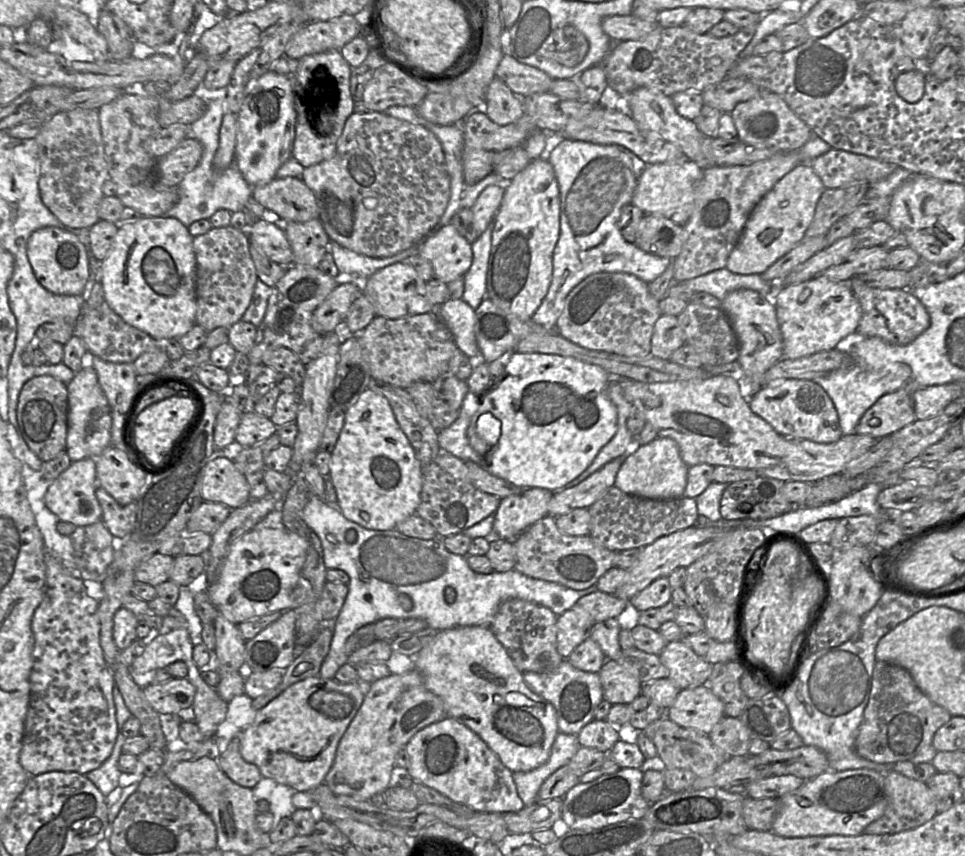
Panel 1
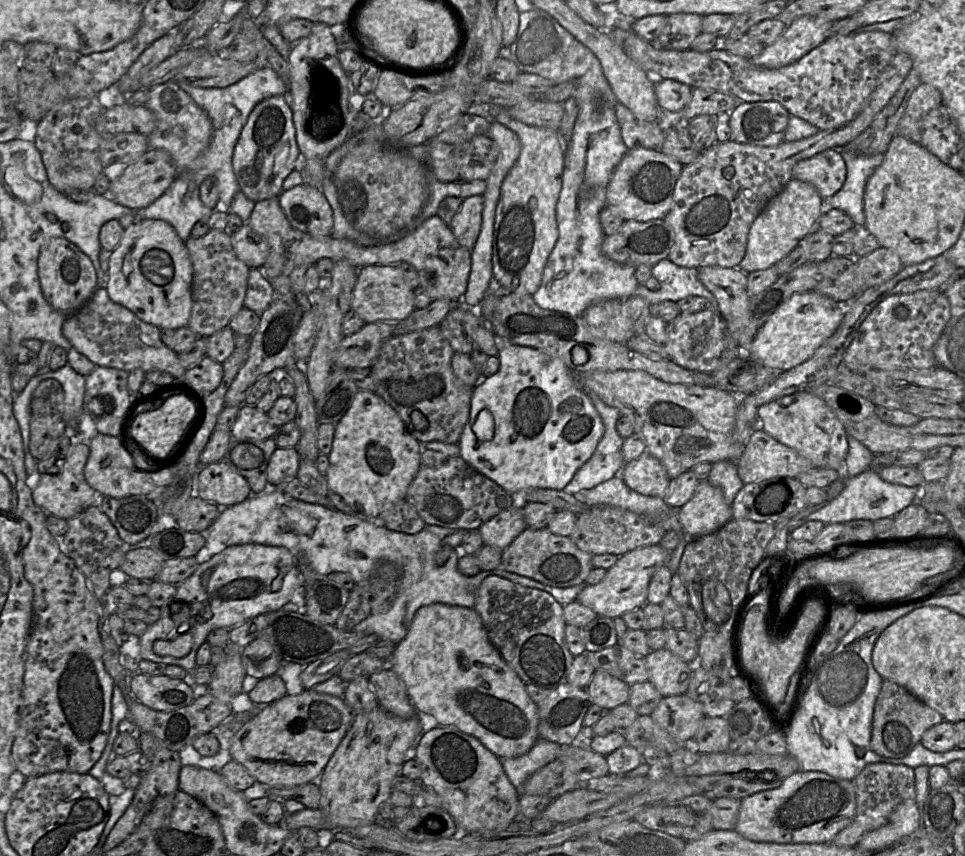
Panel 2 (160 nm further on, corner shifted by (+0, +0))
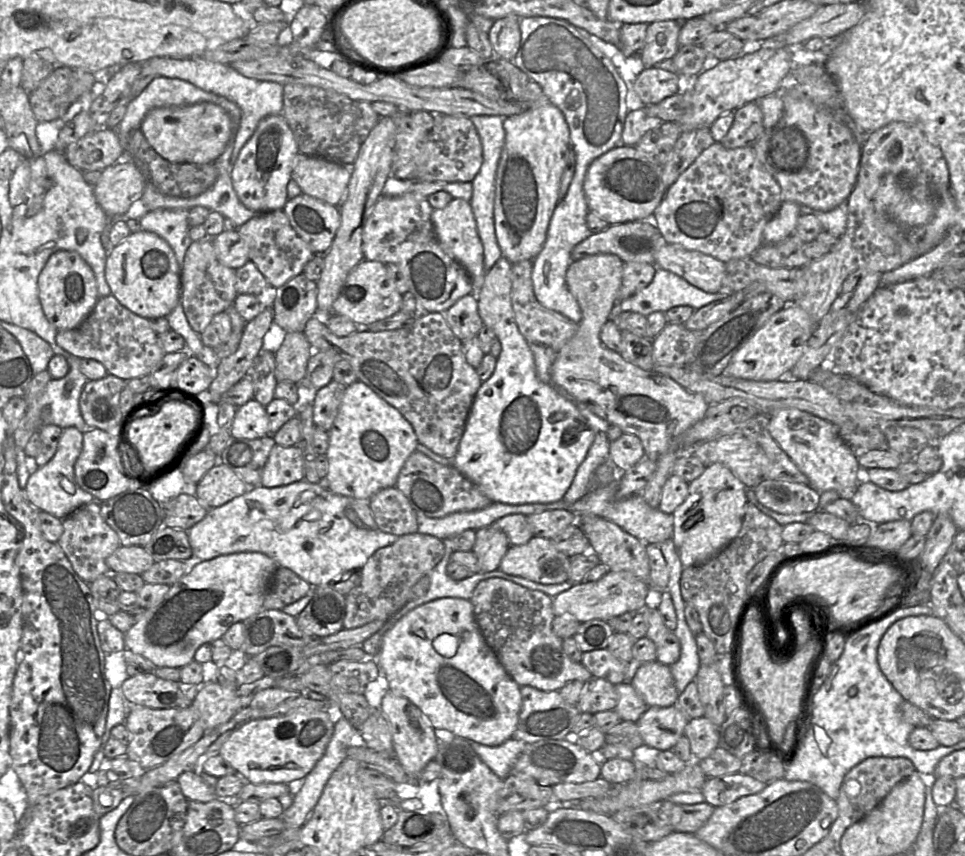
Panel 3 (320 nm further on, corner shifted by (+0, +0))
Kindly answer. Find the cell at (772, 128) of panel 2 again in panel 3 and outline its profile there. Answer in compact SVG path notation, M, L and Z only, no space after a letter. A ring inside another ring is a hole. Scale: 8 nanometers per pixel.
M748 102L737 108L734 115L732 126L720 142L727 148L754 146L765 131L759 103Z

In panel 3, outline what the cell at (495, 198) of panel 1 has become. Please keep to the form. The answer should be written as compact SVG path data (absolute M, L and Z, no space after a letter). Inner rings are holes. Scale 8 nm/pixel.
M453 198L445 208L434 209L431 220L440 246L448 255L464 267L472 281L472 294L476 294L484 282L486 271L484 268L483 245L478 235L470 202L461 198Z

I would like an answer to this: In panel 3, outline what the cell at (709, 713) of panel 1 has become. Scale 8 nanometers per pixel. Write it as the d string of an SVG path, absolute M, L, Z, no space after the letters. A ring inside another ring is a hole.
M676 706L648 707L636 721L644 745L659 751L672 749L684 735L689 719Z

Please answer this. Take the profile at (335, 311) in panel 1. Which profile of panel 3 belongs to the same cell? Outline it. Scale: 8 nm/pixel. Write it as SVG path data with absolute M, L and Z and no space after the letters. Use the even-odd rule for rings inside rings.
M288 332L275 353L275 377L278 382L299 382L306 376L307 364L314 349L304 332Z

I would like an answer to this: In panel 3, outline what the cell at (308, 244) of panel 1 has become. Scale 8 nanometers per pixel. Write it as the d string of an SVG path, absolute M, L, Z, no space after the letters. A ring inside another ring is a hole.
M300 274L276 289L273 322L288 332L304 332L309 319L319 315L317 284Z

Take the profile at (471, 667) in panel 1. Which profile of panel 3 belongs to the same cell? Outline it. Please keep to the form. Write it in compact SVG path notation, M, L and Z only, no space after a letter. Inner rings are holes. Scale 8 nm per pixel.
M445 597L429 601L409 611L401 617L383 636L380 652L375 659L379 669L384 673L389 684L389 690L402 696L417 706L430 725L438 731L449 731L455 736L486 746L498 746L508 739L516 729L522 705L520 686L505 671L493 650L486 643L476 623L471 602L463 598Z

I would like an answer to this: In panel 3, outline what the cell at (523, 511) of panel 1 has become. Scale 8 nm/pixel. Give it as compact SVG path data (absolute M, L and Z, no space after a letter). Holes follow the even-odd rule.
M492 525L476 530L475 535L472 552L479 561L481 573L497 570L510 547L507 536Z

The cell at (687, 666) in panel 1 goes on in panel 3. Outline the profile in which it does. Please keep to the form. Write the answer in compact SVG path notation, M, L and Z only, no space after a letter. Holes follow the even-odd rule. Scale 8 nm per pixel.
M657 660L635 664L627 681L648 707L676 705L679 693L668 665Z

